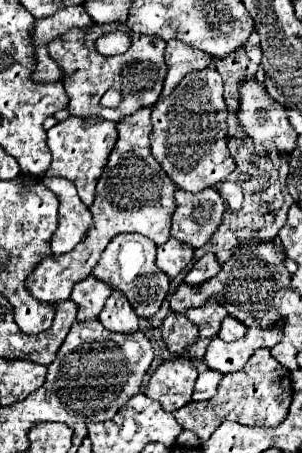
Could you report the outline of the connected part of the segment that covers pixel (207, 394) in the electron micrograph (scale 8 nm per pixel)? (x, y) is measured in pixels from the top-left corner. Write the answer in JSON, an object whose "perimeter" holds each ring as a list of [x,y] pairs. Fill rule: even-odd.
{"perimeter":[[[205,370],[197,376],[197,382],[195,382],[195,390],[193,390],[193,402],[203,402],[203,400],[209,400],[217,394],[217,384],[223,376],[213,372],[213,370]]]}

